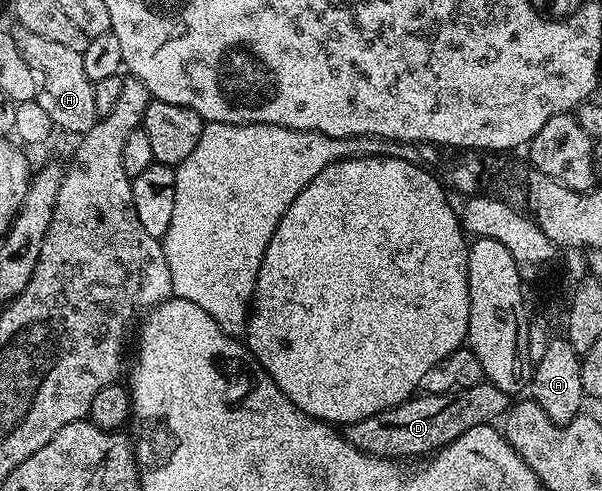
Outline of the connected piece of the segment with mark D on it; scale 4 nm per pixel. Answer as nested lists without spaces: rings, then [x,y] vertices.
[[[481,383],[469,389],[455,389],[449,393],[421,392],[386,411],[378,411],[378,415],[358,419],[353,425],[347,426],[346,436],[350,444],[358,447],[362,453],[375,457],[423,458],[449,445],[458,439],[458,435],[470,431],[470,427],[493,424],[503,418],[509,408],[509,394],[491,383]]]

